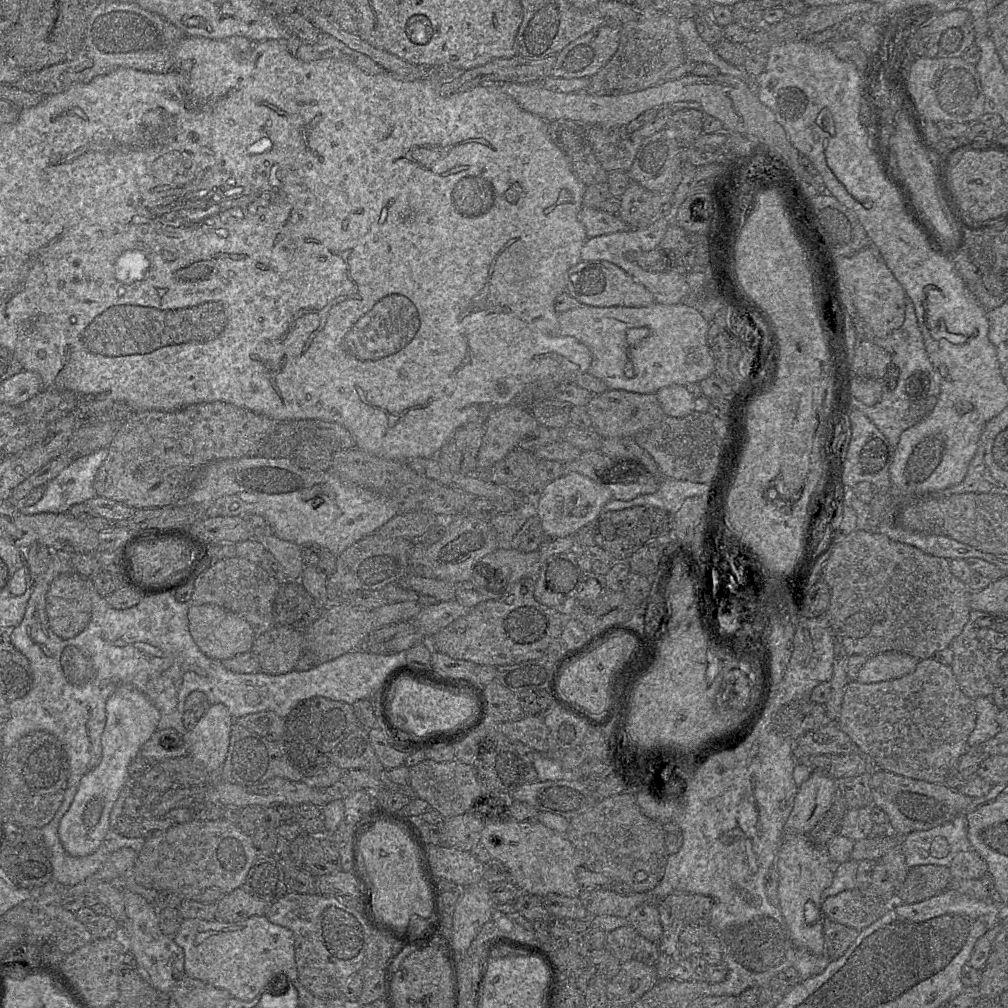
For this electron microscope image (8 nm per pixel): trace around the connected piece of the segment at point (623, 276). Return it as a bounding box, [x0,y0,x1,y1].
[565,261,654,307]

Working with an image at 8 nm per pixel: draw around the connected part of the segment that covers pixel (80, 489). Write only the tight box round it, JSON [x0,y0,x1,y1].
[19,447,108,515]

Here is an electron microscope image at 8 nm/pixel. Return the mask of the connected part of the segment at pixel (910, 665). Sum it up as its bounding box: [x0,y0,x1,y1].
[855,651,919,684]

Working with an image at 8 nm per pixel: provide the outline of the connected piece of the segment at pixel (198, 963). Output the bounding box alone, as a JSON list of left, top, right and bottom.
[173,915,298,1001]

